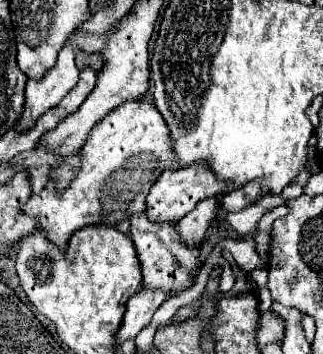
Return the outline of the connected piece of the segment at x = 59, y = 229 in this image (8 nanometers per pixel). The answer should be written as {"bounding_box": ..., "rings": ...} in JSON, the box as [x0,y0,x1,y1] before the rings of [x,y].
{"bounding_box":[23,99,177,249],"rings":[[[145,99],[127,101],[119,107],[115,107],[87,137],[83,145],[81,155],[81,171],[77,179],[73,179],[71,187],[65,189],[61,195],[55,193],[53,183],[49,183],[39,195],[33,195],[23,211],[27,215],[33,215],[37,219],[37,227],[47,233],[47,237],[53,239],[53,243],[61,245],[61,249],[67,245],[67,239],[85,225],[117,225],[121,219],[129,219],[133,213],[145,211],[145,197],[155,183],[155,179],[161,175],[165,167],[173,167],[177,161],[171,141],[171,131],[167,123],[163,121],[163,115],[157,111],[155,103],[149,103]]]}

